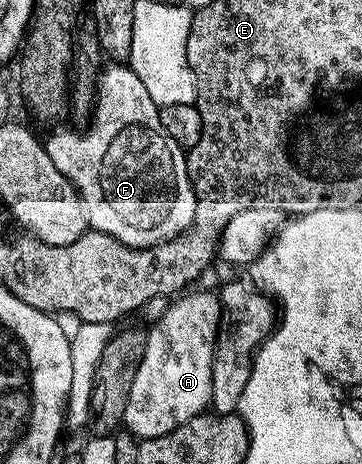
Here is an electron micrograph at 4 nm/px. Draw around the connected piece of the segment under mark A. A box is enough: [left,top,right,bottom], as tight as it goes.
[122,292,224,439]

